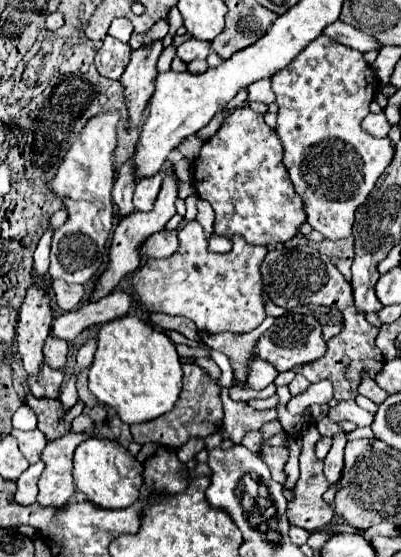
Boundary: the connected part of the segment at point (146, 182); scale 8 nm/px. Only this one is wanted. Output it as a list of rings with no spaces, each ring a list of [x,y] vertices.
[[[155,174],[151,178],[143,178],[137,182],[135,186],[135,194],[133,194],[133,206],[135,210],[141,212],[149,212],[153,208],[153,202],[157,200],[157,194],[161,190],[161,174]]]

